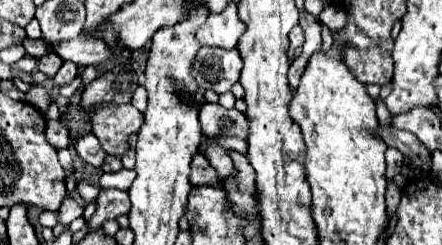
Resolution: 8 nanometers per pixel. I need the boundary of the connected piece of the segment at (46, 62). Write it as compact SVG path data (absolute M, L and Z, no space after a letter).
M48 53L48 55L44 55L44 57L40 57L38 59L38 69L46 75L46 77L54 77L56 75L56 71L62 67L62 61L60 61L60 57L58 55L54 55L54 53Z

